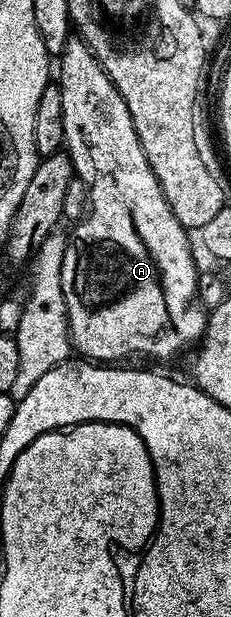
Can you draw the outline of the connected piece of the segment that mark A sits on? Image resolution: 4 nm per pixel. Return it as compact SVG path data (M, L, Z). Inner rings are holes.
M72 39L65 43L61 56L58 58L59 61L59 78L57 78L57 84L59 90L61 91L61 111L65 115L65 152L71 159L71 166L75 169L75 177L82 181L87 190L87 200L89 204L86 206L85 212L81 220L74 226L75 229L71 233L71 238L68 239L67 245L62 246L63 250L63 262L61 263L61 291L65 295L65 307L67 308L67 326L71 332L71 344L73 346L74 352L76 354L82 355L84 358L90 359L95 363L119 363L122 357L152 357L155 361L167 361L170 357L175 357L179 352L182 351L186 345L194 346L196 342L202 338L203 328L207 326L208 314L205 312L202 305L199 304L197 297L197 272L195 273L195 261L191 258L191 245L187 242L187 237L189 237L188 230L184 229L183 224L177 219L177 215L173 215L173 211L169 207L169 203L165 199L165 195L161 191L161 187L157 183L157 175L153 175L153 171L149 167L149 159L145 155L145 151L141 147L139 142L139 136L137 131L133 127L133 119L129 115L129 107L125 103L125 99L121 99L121 95L117 91L117 87L109 79L109 75L101 67L101 63L95 57L95 52L90 49L89 46L82 41L82 39Z

